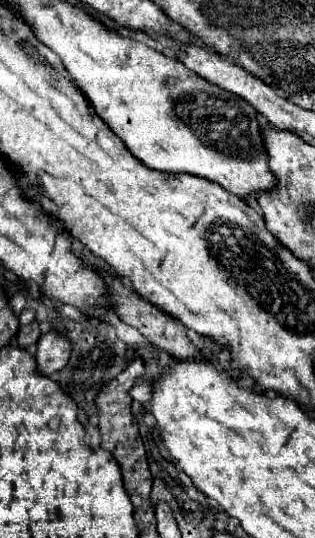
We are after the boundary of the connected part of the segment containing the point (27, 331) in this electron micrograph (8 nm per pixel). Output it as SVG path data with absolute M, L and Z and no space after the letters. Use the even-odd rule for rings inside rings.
M34 320L34 322L30 322L30 324L26 324L26 326L22 326L22 328L18 330L16 344L22 346L22 348L34 348L34 344L38 342L38 338L40 338L40 326L38 326L38 322Z

